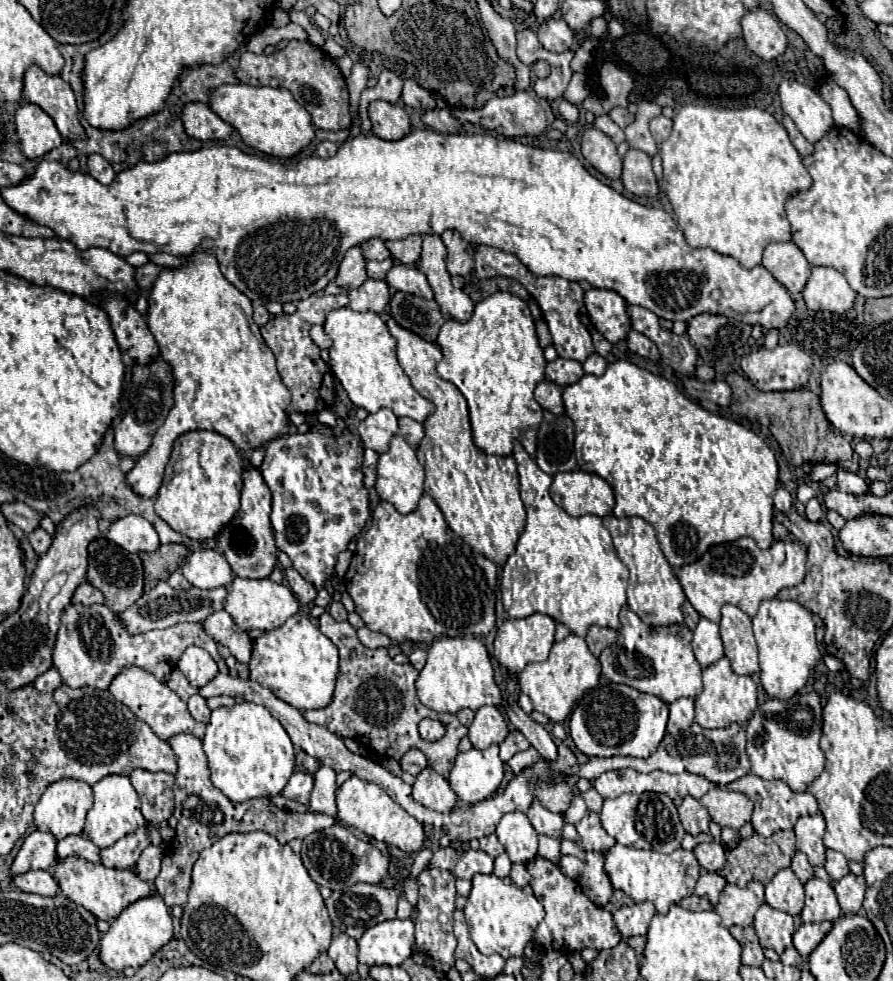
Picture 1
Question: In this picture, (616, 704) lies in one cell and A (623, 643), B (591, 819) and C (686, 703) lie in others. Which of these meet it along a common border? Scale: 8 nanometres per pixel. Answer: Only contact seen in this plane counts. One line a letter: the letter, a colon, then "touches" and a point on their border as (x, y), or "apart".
A: touches (641, 691)
B: apart
C: touches (668, 717)

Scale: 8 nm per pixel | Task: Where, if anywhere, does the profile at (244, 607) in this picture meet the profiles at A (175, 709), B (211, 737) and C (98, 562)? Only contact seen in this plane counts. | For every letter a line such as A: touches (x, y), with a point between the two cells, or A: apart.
A: apart
B: apart
C: apart

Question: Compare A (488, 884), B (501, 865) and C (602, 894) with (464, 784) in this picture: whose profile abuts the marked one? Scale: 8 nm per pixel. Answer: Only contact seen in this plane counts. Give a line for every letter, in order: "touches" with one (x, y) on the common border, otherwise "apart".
A: apart
B: apart
C: apart

